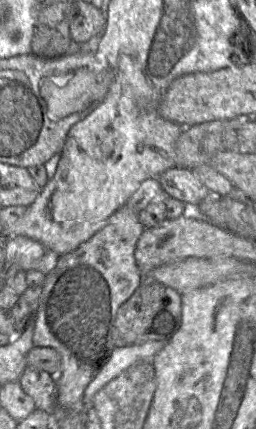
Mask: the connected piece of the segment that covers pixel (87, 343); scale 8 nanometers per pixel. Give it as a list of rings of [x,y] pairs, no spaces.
[[[124,206],[88,241],[74,251],[59,256],[55,268],[46,275],[39,300],[33,343],[35,347],[51,347],[61,356],[61,368],[56,375],[56,384],[57,403],[63,408],[73,412],[86,412],[84,392],[114,349],[112,330],[117,311],[145,280],[137,267],[134,254],[144,229],[139,221],[139,212]]]

